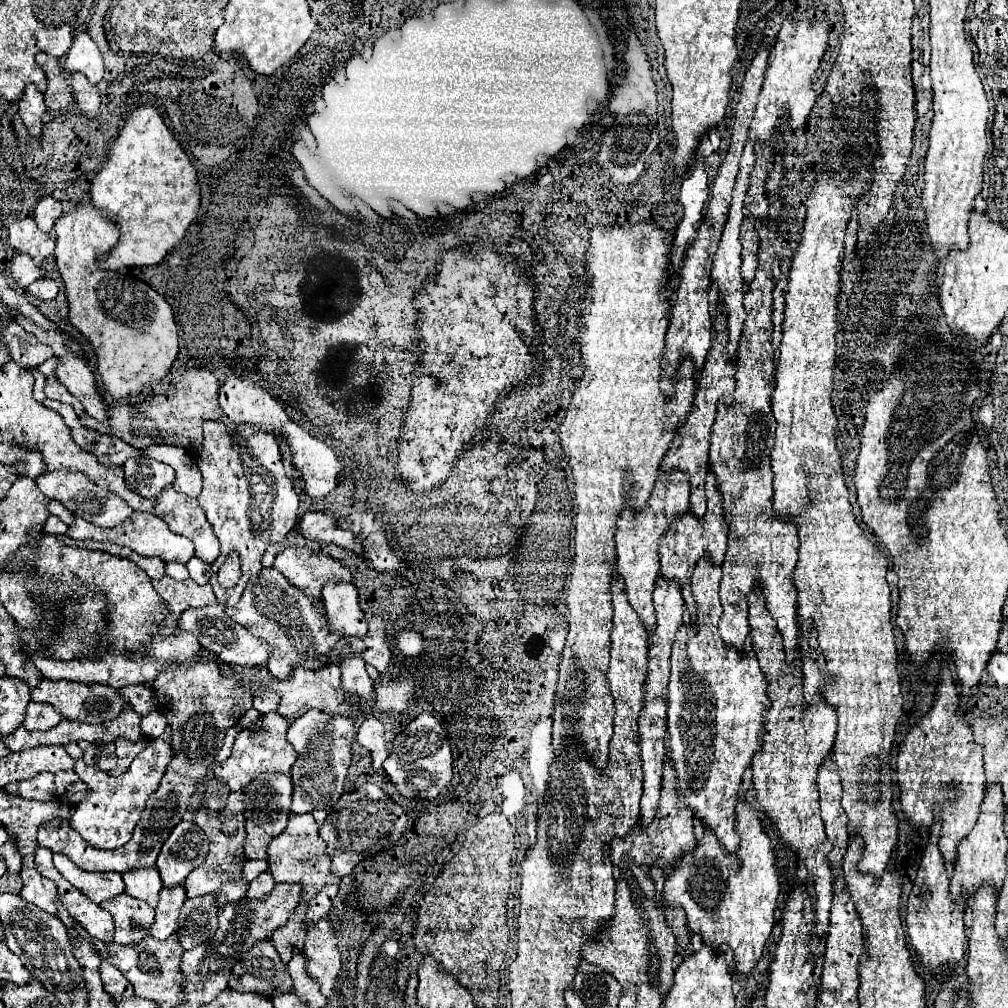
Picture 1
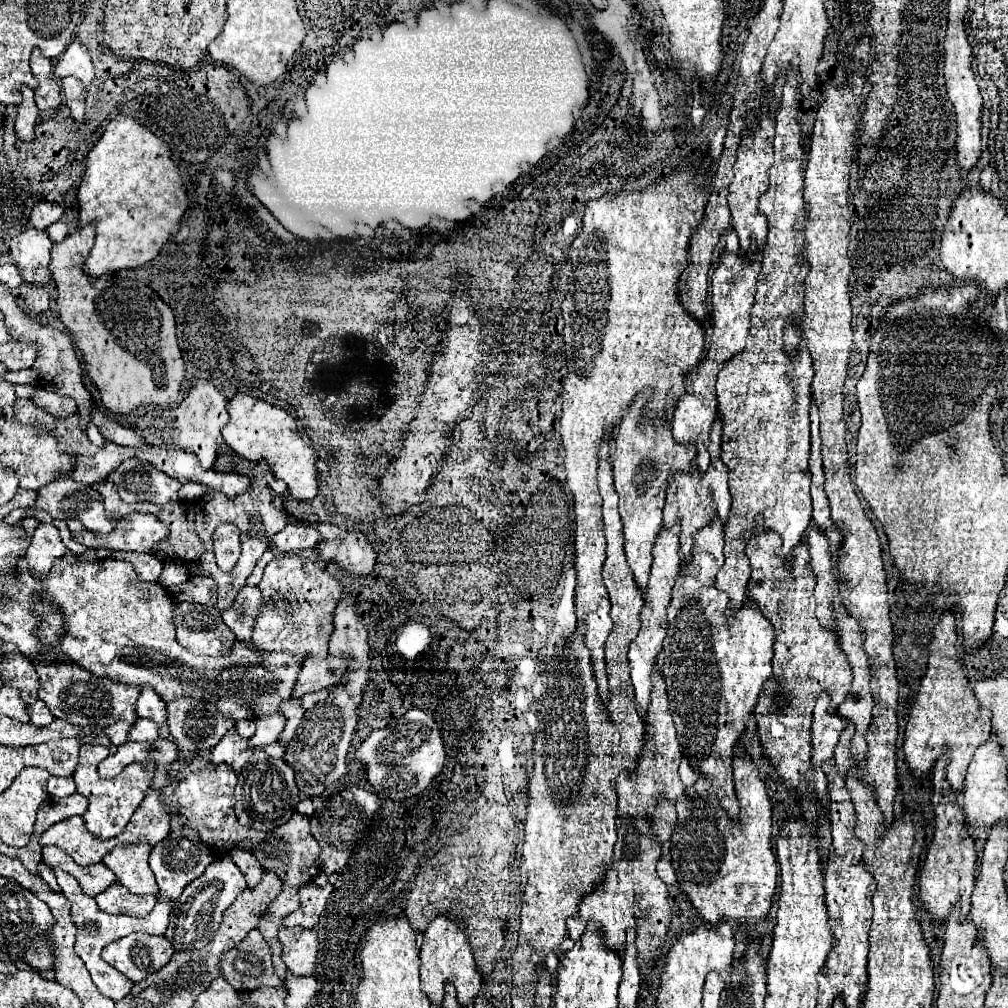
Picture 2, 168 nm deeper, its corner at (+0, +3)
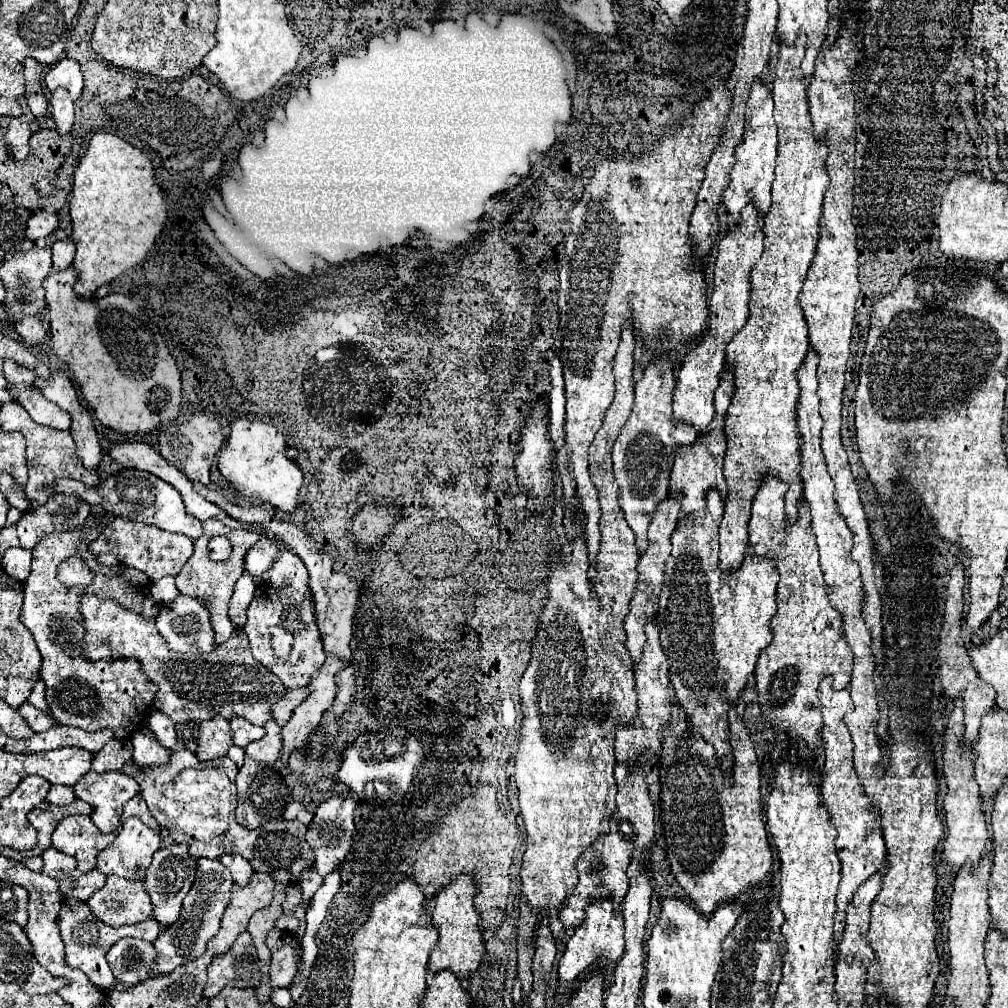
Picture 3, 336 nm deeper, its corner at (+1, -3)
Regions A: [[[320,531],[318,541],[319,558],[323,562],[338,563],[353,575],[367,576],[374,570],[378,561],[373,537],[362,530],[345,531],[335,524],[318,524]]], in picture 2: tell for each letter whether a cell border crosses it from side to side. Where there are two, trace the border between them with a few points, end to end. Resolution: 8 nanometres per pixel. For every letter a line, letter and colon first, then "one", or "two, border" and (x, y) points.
A: one

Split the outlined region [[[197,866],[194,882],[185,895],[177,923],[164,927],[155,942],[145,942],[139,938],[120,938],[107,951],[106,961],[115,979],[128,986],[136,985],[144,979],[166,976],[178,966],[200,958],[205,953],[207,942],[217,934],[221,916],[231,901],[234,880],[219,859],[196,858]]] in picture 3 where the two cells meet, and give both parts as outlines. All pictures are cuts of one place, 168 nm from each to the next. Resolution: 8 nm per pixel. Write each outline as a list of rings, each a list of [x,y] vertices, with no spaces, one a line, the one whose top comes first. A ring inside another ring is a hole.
[[[201,857],[196,858],[196,860],[194,882],[189,889],[189,893],[185,895],[184,902],[182,902],[177,923],[162,928],[159,936],[153,942],[157,957],[153,961],[153,966],[149,969],[146,979],[169,975],[178,966],[200,958],[205,953],[207,942],[217,934],[220,928],[221,916],[223,916],[225,908],[231,901],[234,880],[229,869],[223,866],[219,859]]]
[[[120,938],[107,951],[106,961],[115,979],[128,986],[136,985],[146,979],[157,951],[153,943],[139,938]]]

